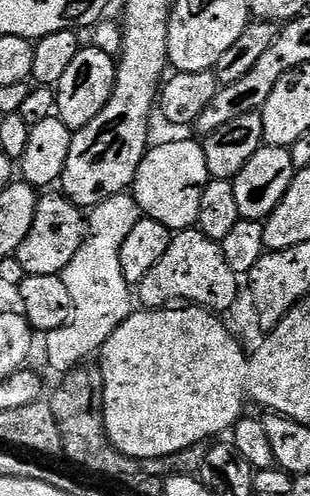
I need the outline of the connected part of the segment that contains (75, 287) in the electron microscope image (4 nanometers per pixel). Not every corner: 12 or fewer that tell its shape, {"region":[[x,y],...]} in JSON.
{"region":[[133,193],[88,214],[86,242],[61,274],[74,319],[49,331],[65,376],[130,317],[120,248],[143,218]]}

